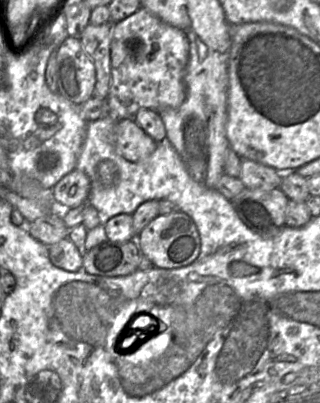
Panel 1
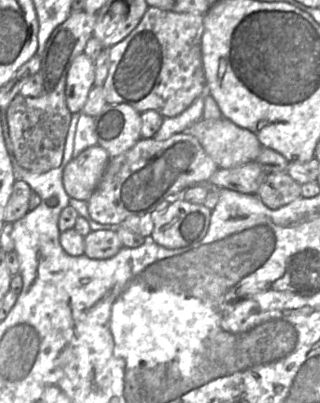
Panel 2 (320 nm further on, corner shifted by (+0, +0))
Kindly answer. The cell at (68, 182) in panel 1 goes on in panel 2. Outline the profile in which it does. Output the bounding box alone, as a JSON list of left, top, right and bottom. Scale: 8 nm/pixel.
[63,145,110,202]

